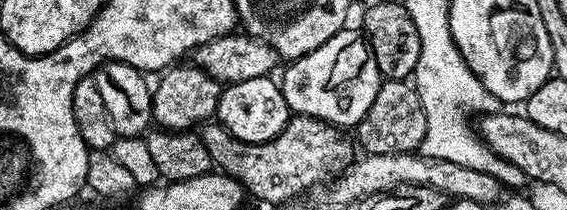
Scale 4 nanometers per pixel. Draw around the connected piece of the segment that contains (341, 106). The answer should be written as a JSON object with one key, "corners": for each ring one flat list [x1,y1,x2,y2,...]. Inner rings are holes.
{"corners":[[344,28,332,36,320,48,308,52,303,58,295,58,289,63,290,66,280,77,282,95,291,111,295,115,303,114,309,118,319,118,325,122,331,122,339,128,357,127,358,121,365,116,368,108,372,108,372,100,376,100,376,92,383,84,383,77,376,68,376,60,370,51,370,45,367,44,365,37,357,29]]}

